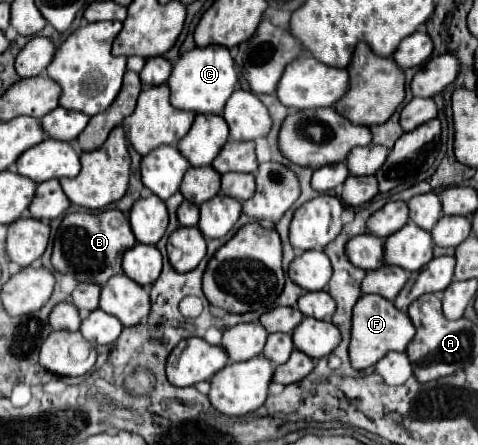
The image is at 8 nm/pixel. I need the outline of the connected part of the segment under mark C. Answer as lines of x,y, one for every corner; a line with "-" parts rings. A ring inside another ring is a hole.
195,47
179,57
167,85
171,87
171,103
175,109
193,111
197,115
221,115
227,99
235,91
237,67
225,47

